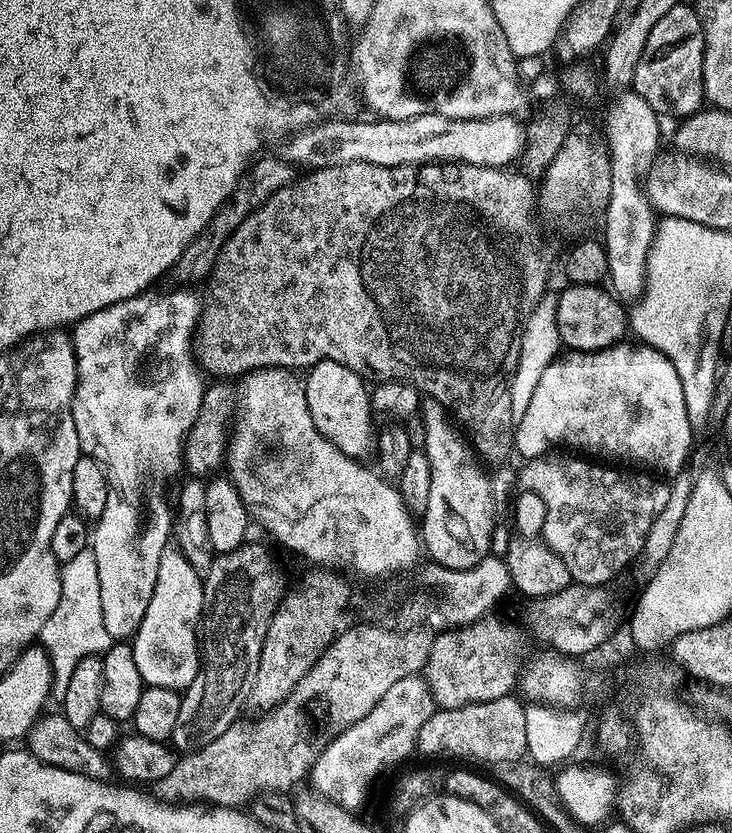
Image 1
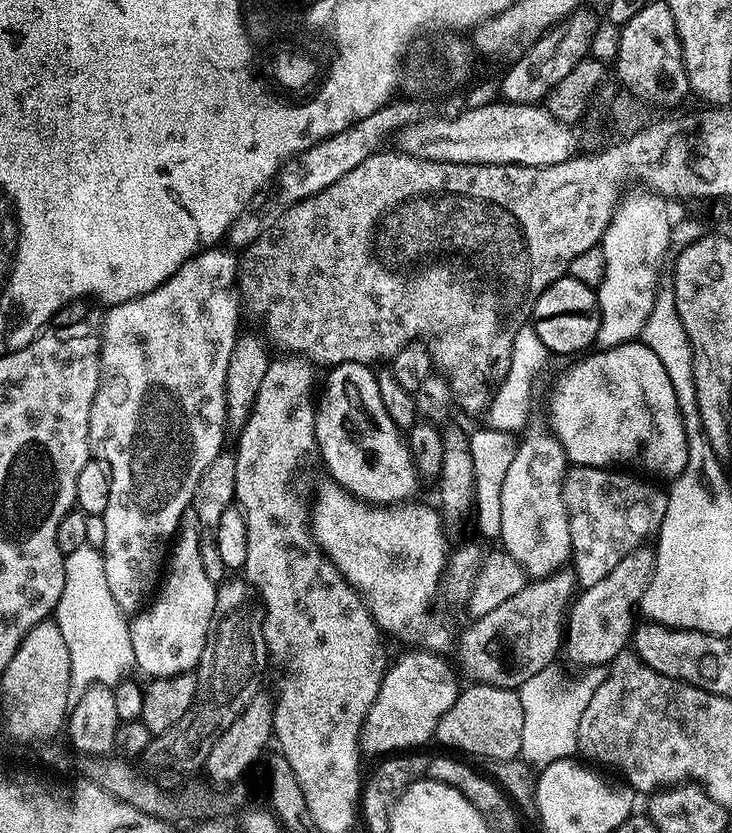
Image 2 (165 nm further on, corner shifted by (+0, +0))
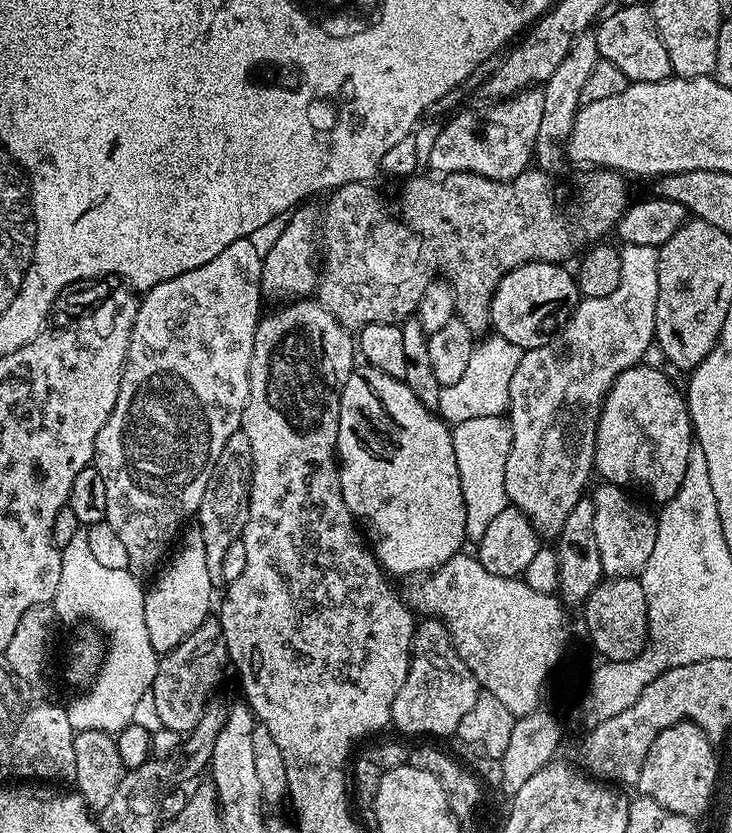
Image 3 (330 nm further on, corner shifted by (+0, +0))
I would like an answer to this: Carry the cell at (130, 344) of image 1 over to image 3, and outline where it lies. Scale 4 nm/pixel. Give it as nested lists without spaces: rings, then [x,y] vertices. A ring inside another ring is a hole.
[[[251,239],[230,242],[230,246],[226,246],[222,254],[210,258],[206,266],[198,266],[198,270],[186,270],[186,274],[178,274],[178,278],[170,278],[158,286],[147,289],[140,300],[140,309],[134,318],[134,330],[130,334],[130,346],[126,350],[122,382],[118,386],[118,402],[110,418],[106,418],[106,426],[98,430],[94,457],[94,466],[98,474],[102,474],[102,482],[106,485],[106,521],[118,534],[119,541],[126,546],[129,559],[128,571],[133,572],[135,576],[151,577],[161,567],[162,561],[170,552],[168,543],[175,538],[176,531],[178,536],[185,527],[184,519],[187,516],[197,515],[202,494],[206,494],[206,482],[210,482],[210,474],[218,462],[218,454],[222,454],[222,446],[230,442],[235,432],[241,431],[240,423],[250,394],[250,354],[254,354],[254,334],[262,315],[260,279],[264,262],[261,249],[256,249],[252,243]]]

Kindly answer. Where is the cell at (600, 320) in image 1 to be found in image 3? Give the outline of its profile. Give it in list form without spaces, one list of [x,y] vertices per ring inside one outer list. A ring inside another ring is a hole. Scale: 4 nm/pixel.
[[[535,260],[510,270],[492,295],[490,324],[495,335],[514,342],[521,350],[537,348],[551,340],[568,323],[582,299],[575,275],[566,269],[564,264]]]

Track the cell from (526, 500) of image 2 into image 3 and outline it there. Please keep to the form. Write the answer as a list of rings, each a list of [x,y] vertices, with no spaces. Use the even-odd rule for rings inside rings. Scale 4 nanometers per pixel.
[[[624,244],[620,248],[622,258],[622,282],[618,282],[618,290],[614,294],[606,294],[606,298],[581,299],[576,309],[572,312],[572,317],[568,323],[542,346],[527,349],[521,355],[518,362],[518,370],[514,370],[514,378],[510,382],[510,419],[512,421],[512,445],[510,446],[510,458],[506,458],[506,494],[511,507],[522,510],[530,518],[530,522],[544,538],[555,538],[559,536],[562,526],[566,526],[566,518],[570,515],[570,510],[585,495],[584,487],[588,484],[588,479],[594,476],[594,465],[596,463],[596,423],[600,421],[600,411],[604,405],[604,395],[610,390],[610,386],[622,374],[622,370],[634,367],[641,363],[644,356],[654,344],[656,335],[656,307],[658,306],[658,258],[660,253],[654,246],[636,246],[634,244]]]

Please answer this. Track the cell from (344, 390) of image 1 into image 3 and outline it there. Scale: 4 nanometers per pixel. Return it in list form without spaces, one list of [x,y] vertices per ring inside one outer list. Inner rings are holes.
[[[367,366],[353,367],[350,378],[346,378],[346,386],[342,390],[340,409],[338,410],[338,442],[336,443],[338,463],[340,466],[340,485],[342,486],[342,498],[346,506],[352,511],[352,515],[362,525],[370,547],[376,553],[381,568],[387,573],[398,576],[416,576],[427,574],[441,568],[447,560],[454,558],[466,544],[464,531],[466,530],[466,502],[462,498],[462,482],[458,478],[458,462],[454,458],[454,442],[452,441],[451,427],[441,420],[433,409],[422,406],[418,398],[414,398],[414,390],[406,386],[403,380],[390,378],[390,374],[382,374],[382,370]]]

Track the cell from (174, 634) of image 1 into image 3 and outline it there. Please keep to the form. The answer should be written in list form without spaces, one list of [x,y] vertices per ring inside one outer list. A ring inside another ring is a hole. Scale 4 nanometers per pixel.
[[[199,527],[190,528],[183,533],[184,548],[171,553],[170,559],[155,573],[151,581],[153,584],[147,585],[144,594],[146,630],[150,634],[150,646],[154,646],[157,654],[178,646],[178,642],[194,634],[194,630],[198,630],[198,626],[202,626],[202,622],[210,616],[208,607],[212,604],[214,589],[206,571],[206,545],[202,542]]]

